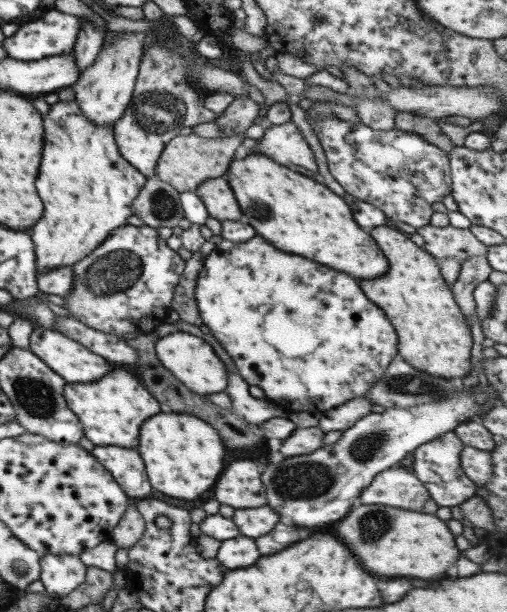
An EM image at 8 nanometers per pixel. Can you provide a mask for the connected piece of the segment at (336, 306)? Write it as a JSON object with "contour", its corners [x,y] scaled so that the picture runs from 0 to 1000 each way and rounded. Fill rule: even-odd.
{"contour":[[[497,387],[485,397],[462,397],[454,394],[438,394],[422,402],[422,408],[414,410],[402,420],[398,438],[391,444],[383,475],[385,492],[393,508],[398,528],[414,538],[418,551],[442,567],[442,574],[454,580],[454,587],[462,590],[473,616],[493,631],[503,629],[517,636],[525,652],[540,660],[550,662],[564,672],[647,672],[657,665],[667,665],[682,655],[718,647],[722,639],[734,632],[734,627],[757,613],[765,595],[769,595],[781,580],[781,544],[773,538],[773,531],[765,528],[765,521],[757,518],[757,511],[740,495],[730,495],[710,469],[702,466],[702,459],[671,443],[635,436],[611,423],[596,423],[588,417],[568,417],[556,413],[548,407],[540,407],[536,400],[529,400],[521,391],[513,387]]]}

